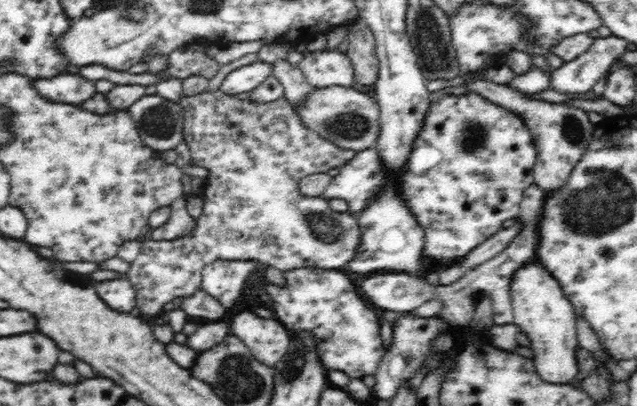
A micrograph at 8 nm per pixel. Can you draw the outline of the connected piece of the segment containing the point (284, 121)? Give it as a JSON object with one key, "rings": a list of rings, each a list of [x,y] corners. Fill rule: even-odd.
{"rings":[[[219,89],[215,93],[204,92],[198,95],[184,95],[184,98],[179,104],[181,104],[183,114],[183,141],[189,147],[190,156],[192,157],[191,163],[208,169],[209,175],[205,179],[205,187],[199,194],[204,201],[202,214],[196,219],[197,225],[195,225],[195,229],[189,235],[185,235],[185,237],[177,237],[173,241],[155,241],[150,239],[140,242],[141,249],[139,249],[137,257],[130,262],[129,269],[125,273],[125,277],[128,278],[135,288],[135,299],[137,303],[130,313],[149,320],[149,323],[153,323],[153,319],[161,315],[165,303],[182,300],[201,288],[203,269],[205,265],[209,265],[209,263],[215,260],[255,260],[263,262],[267,266],[272,265],[283,272],[287,271],[287,269],[302,267],[319,268],[323,271],[343,269],[349,261],[355,259],[357,247],[359,247],[359,239],[361,239],[361,228],[359,228],[358,219],[355,216],[351,216],[349,212],[341,213],[333,211],[322,197],[307,197],[300,192],[299,185],[301,179],[309,175],[327,173],[333,167],[343,167],[345,163],[351,161],[356,156],[356,152],[352,149],[343,149],[327,141],[325,138],[319,137],[312,129],[305,127],[298,113],[294,110],[293,105],[284,96],[272,102],[255,104],[255,102],[250,102],[249,99],[239,100],[237,95],[229,95]]]}

